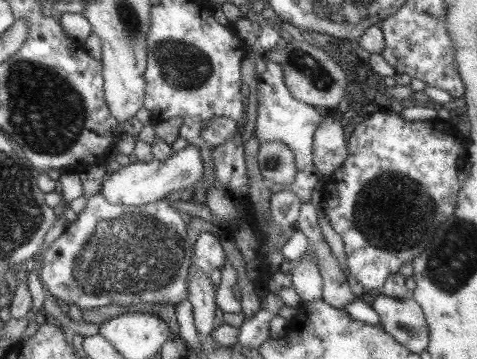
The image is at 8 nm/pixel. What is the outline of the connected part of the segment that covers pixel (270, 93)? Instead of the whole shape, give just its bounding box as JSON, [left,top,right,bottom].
[254,59,323,203]

